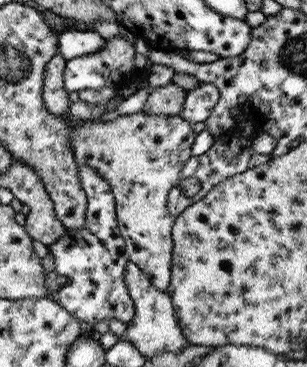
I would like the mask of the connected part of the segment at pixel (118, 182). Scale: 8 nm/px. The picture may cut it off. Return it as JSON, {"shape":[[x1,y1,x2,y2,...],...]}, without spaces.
{"shape":[[57,53,44,68,41,96,44,109,71,126,69,141,75,163,93,168,102,181,108,183,128,260,146,275,152,286,165,292,169,283,173,223,173,216,166,208,167,197,175,192,177,181,180,180,179,169,190,156,190,146,196,134,193,125,178,115,150,116,142,112,107,121,64,116,71,102,63,87,65,62]]}

